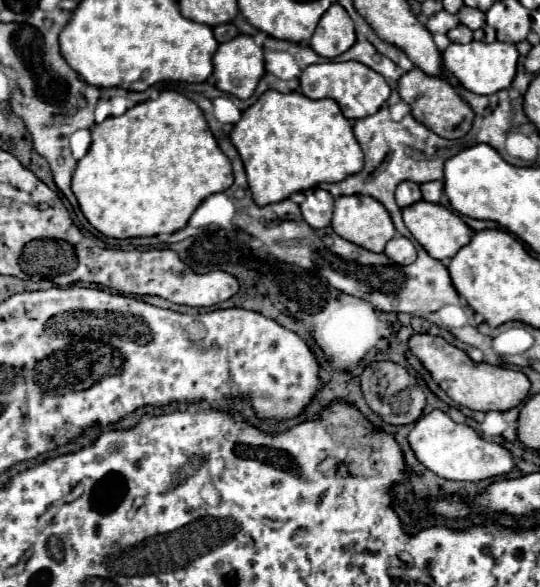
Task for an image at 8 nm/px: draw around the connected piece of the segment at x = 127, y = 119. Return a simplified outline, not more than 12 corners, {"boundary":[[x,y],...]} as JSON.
{"boundary":[[176,91],[92,127],[72,191],[106,237],[182,229],[234,183]]}

